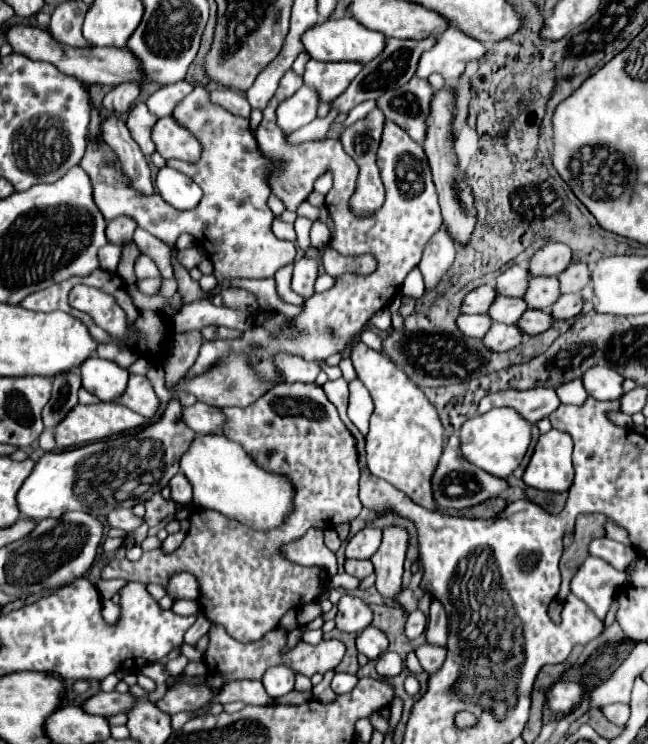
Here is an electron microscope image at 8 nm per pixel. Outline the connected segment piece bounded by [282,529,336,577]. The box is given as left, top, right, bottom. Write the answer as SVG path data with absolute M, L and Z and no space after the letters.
M310 529L300 539L282 545L284 559L302 567L320 567L328 577L336 575L336 555L324 545L322 529Z

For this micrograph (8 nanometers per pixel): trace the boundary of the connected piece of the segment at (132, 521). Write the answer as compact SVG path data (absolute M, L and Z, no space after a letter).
M124 509L108 513L106 521L108 521L110 527L114 527L114 529L124 529L126 533L130 533L130 531L134 531L138 525L142 525L142 519L138 519L136 515L132 515L132 511L124 511Z

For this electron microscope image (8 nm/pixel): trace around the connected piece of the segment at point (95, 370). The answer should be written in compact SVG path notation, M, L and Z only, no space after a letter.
M90 357L80 367L82 385L100 401L116 401L124 395L124 387L128 387L128 371L116 365L114 361Z

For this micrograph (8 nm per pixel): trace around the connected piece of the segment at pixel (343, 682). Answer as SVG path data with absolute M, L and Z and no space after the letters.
M336 673L334 679L332 679L332 689L336 693L348 693L352 691L352 687L356 685L358 677L356 675L350 675L350 673Z

